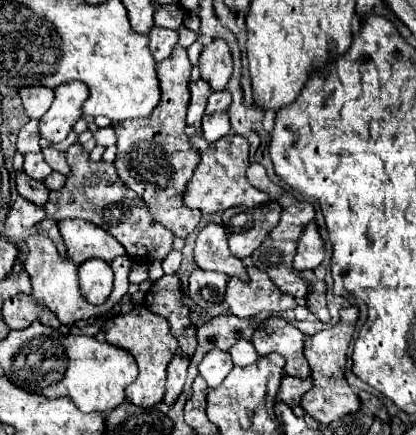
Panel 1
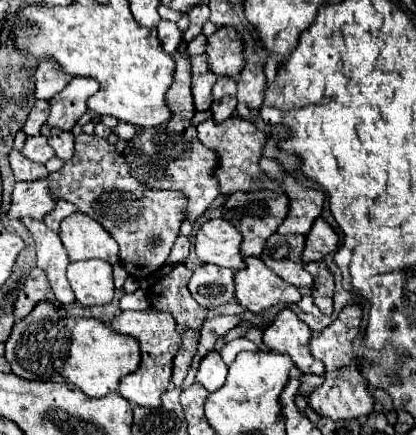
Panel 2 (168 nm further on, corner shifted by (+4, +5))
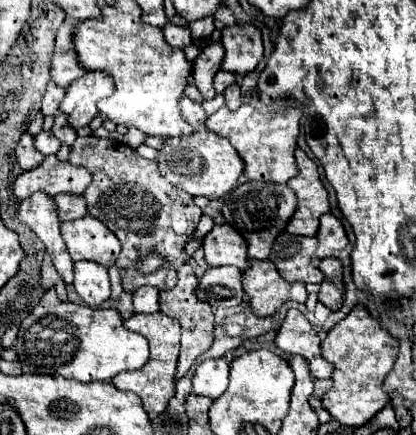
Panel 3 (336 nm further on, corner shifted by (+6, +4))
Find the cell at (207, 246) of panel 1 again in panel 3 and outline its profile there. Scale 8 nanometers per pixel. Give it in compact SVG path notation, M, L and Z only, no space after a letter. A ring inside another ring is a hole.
M213 225L213 229L205 235L203 239L203 251L205 251L205 261L211 267L221 267L221 265L233 265L241 271L249 267L247 259L247 243L237 229L231 225Z

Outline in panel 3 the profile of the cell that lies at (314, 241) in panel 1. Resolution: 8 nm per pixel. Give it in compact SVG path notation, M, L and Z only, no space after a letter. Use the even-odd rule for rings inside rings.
M325 213L319 219L319 231L317 231L317 251L313 253L313 259L321 261L325 257L333 257L337 255L345 245L347 245L347 235L345 229L341 225L341 221L333 215L333 213Z

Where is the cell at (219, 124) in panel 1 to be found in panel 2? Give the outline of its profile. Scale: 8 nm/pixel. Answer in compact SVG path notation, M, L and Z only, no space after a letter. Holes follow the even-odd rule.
M227 96L227 98L215 100L215 102L213 102L213 106L211 106L215 124L221 124L221 122L223 122L223 120L227 120L229 116L233 116L235 106L237 106L237 98L235 98L235 96Z

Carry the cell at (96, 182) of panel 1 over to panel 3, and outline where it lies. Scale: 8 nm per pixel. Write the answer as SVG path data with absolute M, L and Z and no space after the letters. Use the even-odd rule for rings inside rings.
M95 135L77 137L69 153L69 163L85 167L93 175L91 185L83 191L87 213L99 219L121 241L123 249L117 259L117 267L121 273L123 289L133 293L141 285L155 285L157 289L173 287L177 283L177 267L187 263L183 247L189 241L191 227L195 231L197 221L203 215L203 211L195 205L193 195L161 179L155 161L143 159L141 155L137 155L135 149L115 139L99 139ZM153 249L159 249L159 255L165 257L165 267L143 275L137 263Z

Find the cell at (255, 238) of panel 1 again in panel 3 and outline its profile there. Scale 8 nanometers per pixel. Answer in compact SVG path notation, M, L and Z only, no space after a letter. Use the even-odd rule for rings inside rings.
M245 181L235 187L223 201L223 217L245 237L249 259L267 259L273 239L285 229L285 223L291 219L295 207L297 199L293 197L293 191L287 185Z

